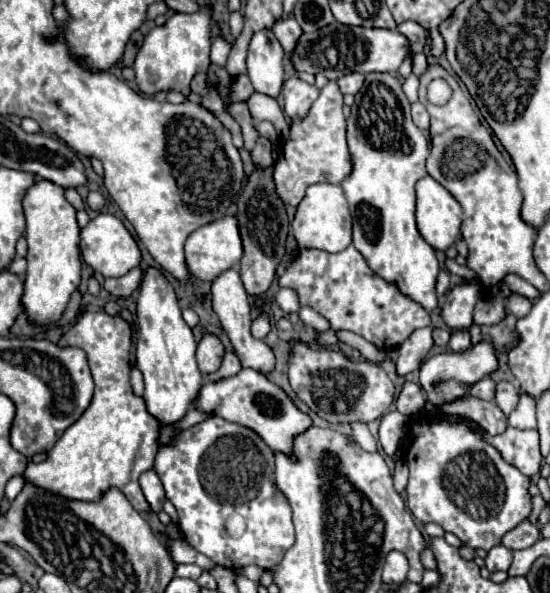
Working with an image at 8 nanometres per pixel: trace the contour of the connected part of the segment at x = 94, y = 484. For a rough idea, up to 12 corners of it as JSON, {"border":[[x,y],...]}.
{"border":[[84,313],[58,341],[86,351],[92,403],[34,487],[100,501],[118,487],[146,515],[138,477],[162,425],[130,385],[130,325]]}

